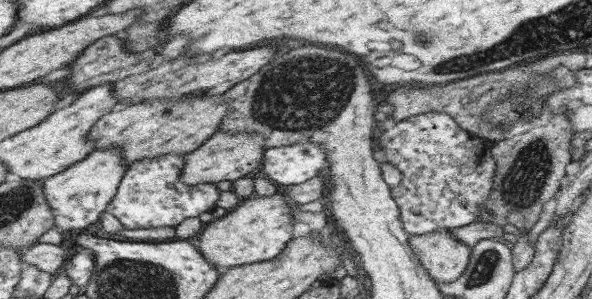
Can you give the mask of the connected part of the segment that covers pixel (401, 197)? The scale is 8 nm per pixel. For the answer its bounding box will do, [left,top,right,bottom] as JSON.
[378,109,496,236]

